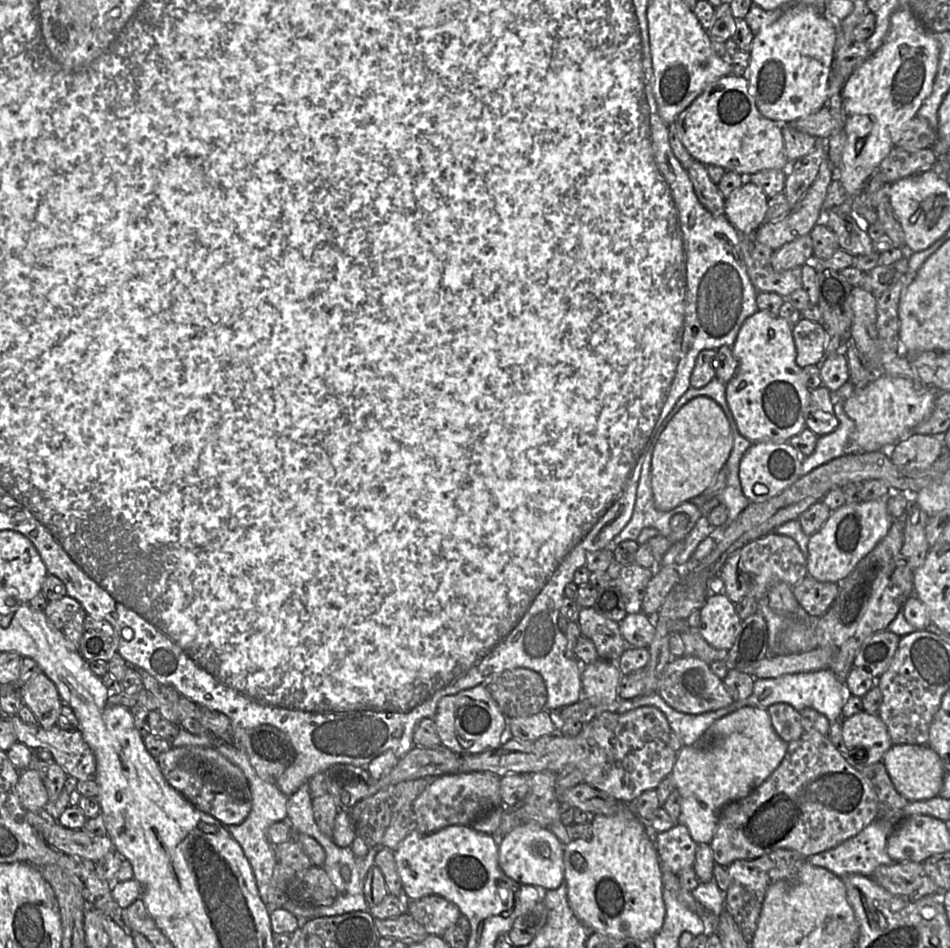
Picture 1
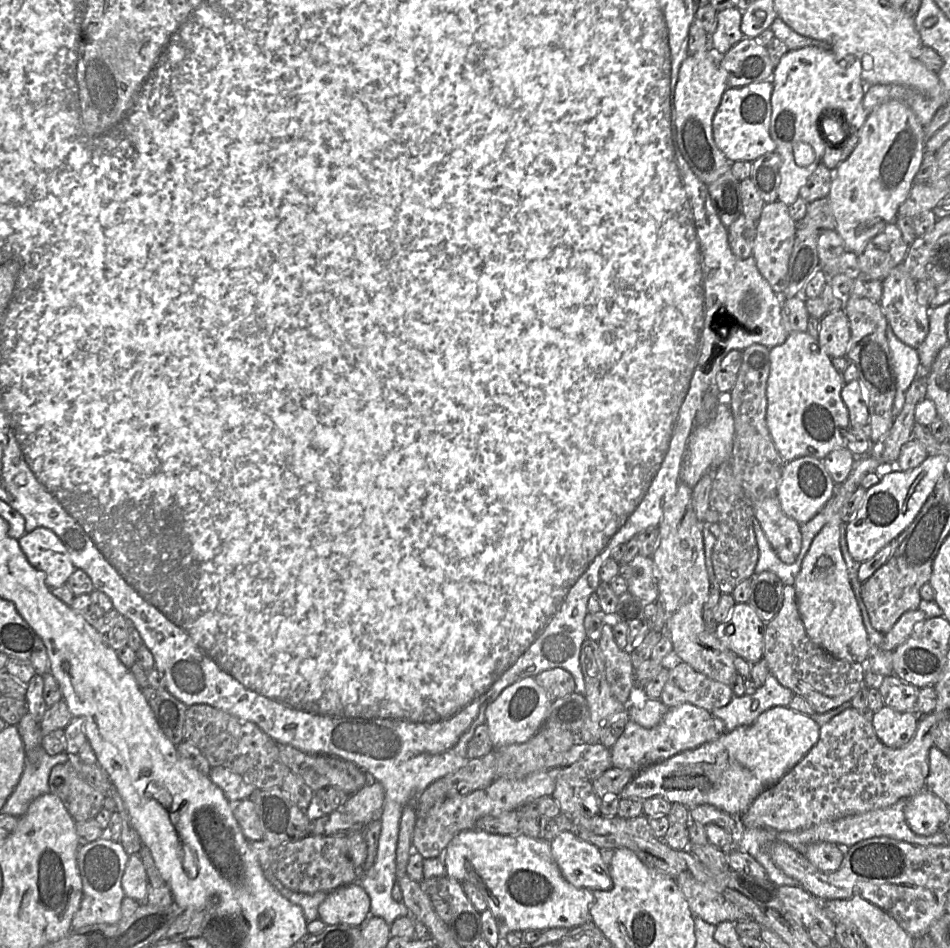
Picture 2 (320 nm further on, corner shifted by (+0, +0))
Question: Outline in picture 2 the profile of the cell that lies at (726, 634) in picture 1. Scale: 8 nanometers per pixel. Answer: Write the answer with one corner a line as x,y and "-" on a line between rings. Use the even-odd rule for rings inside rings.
736,603
728,622
718,624
717,638
735,655
754,664
764,658
766,623
749,603

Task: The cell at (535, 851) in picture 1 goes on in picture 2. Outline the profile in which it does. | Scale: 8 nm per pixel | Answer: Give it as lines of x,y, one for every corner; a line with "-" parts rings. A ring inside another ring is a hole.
562,831
551,841
552,855
563,877
578,888
594,890
610,890
613,881
609,874
608,864
601,857
600,849
593,844
576,837
573,833

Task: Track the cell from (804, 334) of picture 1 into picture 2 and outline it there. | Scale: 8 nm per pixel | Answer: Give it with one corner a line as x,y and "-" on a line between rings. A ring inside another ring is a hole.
844,309
828,312
821,319
818,341
831,358
846,356
850,339
850,323

